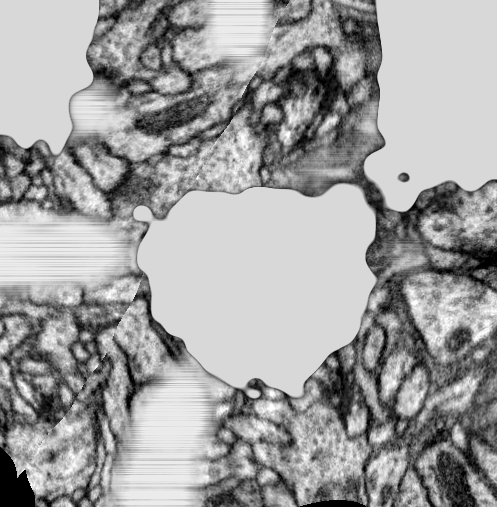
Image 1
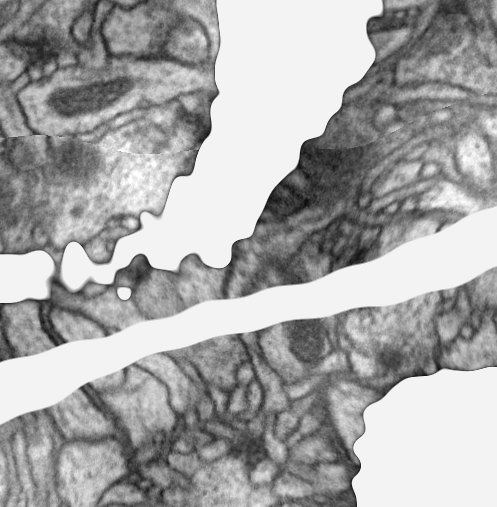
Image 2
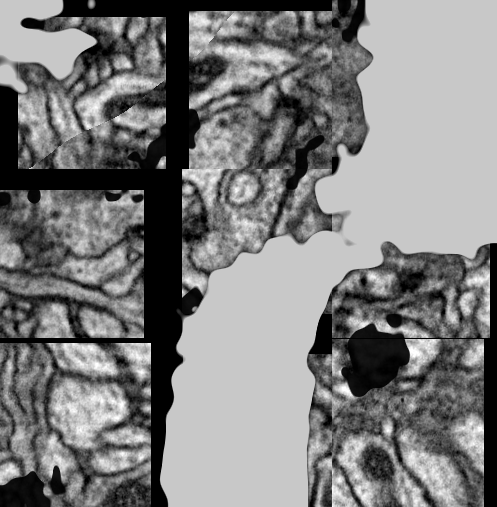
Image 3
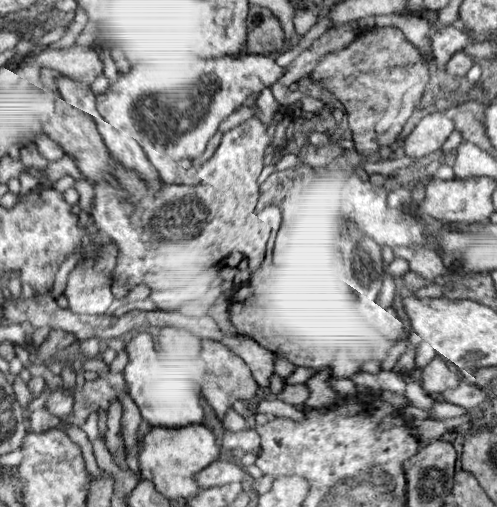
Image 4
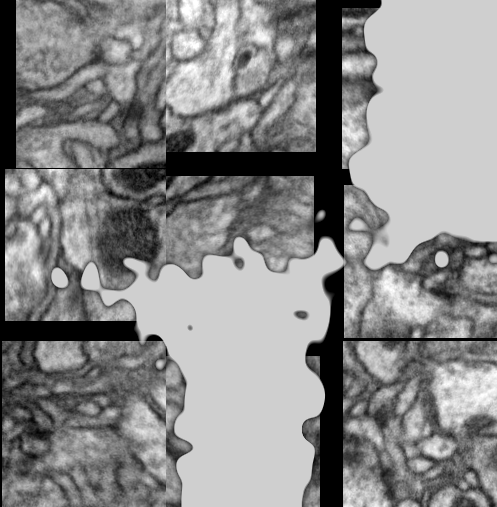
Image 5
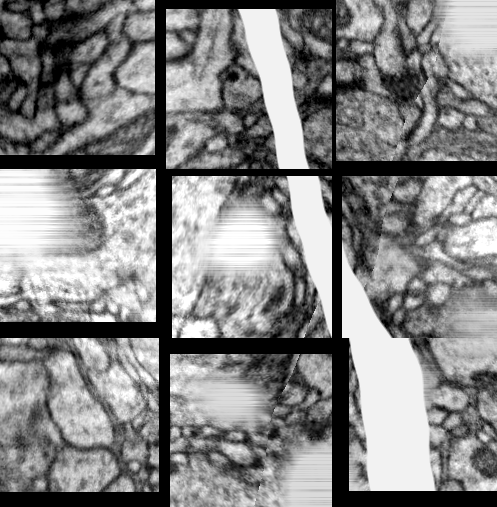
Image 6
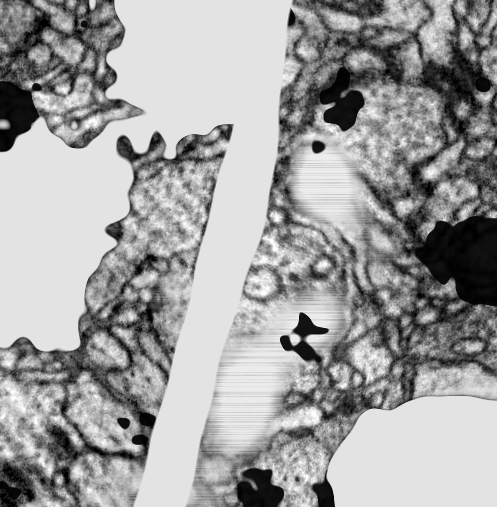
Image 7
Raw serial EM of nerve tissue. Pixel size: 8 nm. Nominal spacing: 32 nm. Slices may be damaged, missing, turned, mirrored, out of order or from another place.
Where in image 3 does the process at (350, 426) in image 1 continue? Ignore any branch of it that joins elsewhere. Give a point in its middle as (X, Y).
(317, 417)

